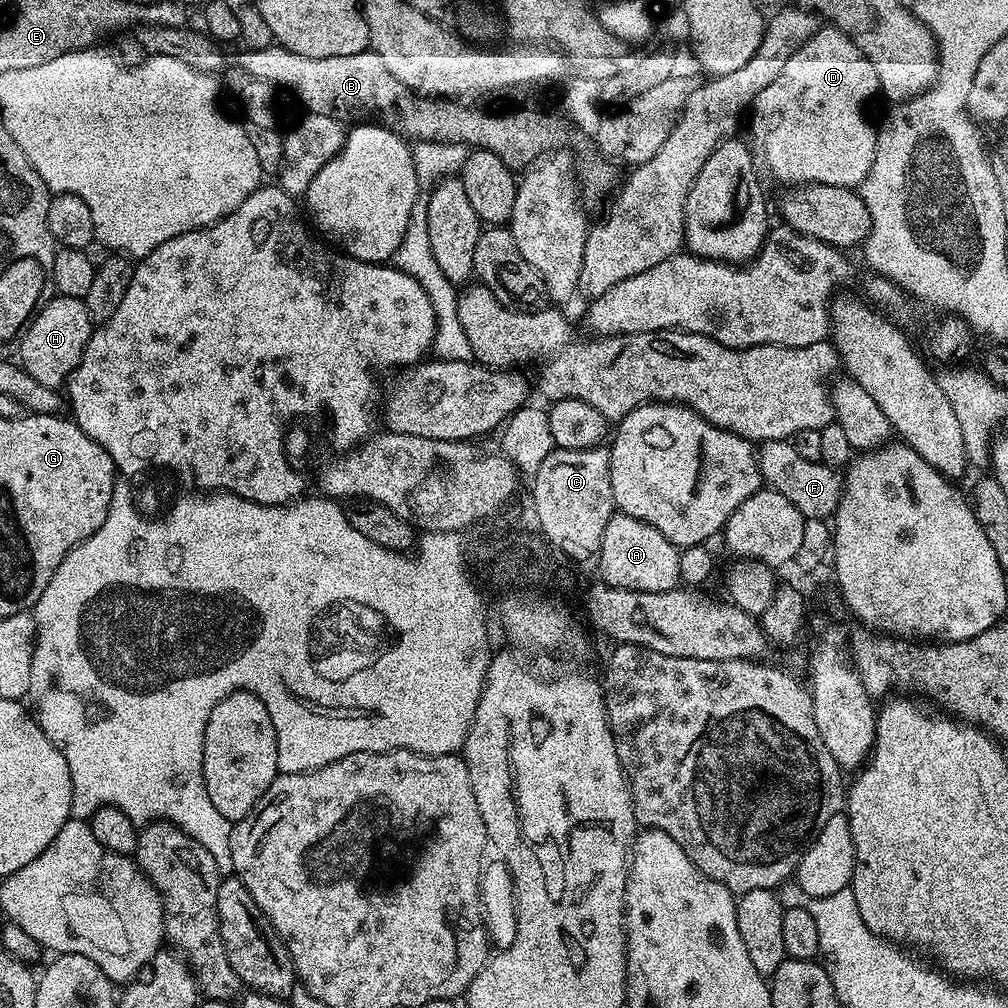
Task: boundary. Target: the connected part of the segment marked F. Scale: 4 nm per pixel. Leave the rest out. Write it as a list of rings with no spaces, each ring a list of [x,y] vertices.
[[[791,439],[763,441],[756,448],[756,461],[761,481],[778,494],[790,498],[805,518],[828,520],[835,513],[842,491],[842,476],[837,469],[820,460],[802,458]]]

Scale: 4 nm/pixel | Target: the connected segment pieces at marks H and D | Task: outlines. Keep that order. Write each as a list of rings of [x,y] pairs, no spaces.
[[[59,294],[53,295],[31,317],[30,323],[25,327],[24,335],[19,337],[18,363],[28,371],[30,378],[42,382],[42,386],[59,389],[67,381],[69,374],[80,364],[82,354],[86,350],[86,342],[93,331],[94,321],[90,318],[88,307],[84,305],[83,300]]]
[[[835,26],[821,27],[792,55],[782,74],[758,94],[751,106],[752,136],[758,152],[760,147],[764,155],[769,174],[778,183],[788,184],[784,186],[829,184],[852,190],[860,185],[872,169],[876,149],[876,128],[868,125],[864,117],[864,103],[881,84],[875,64],[868,61],[862,49],[845,32]]]

